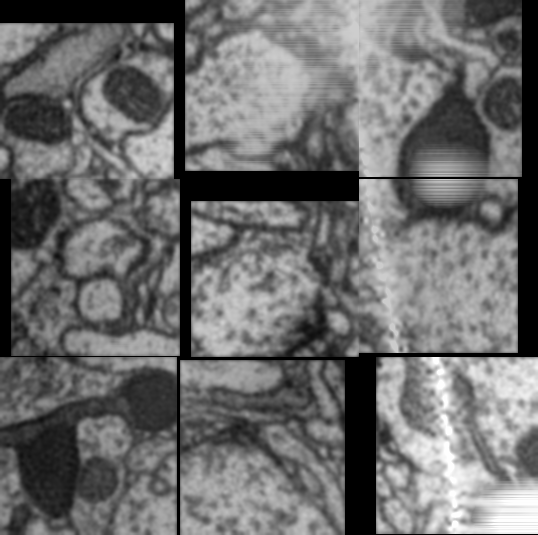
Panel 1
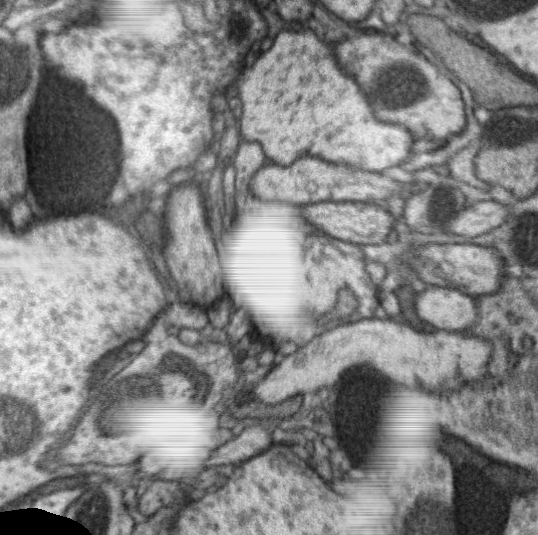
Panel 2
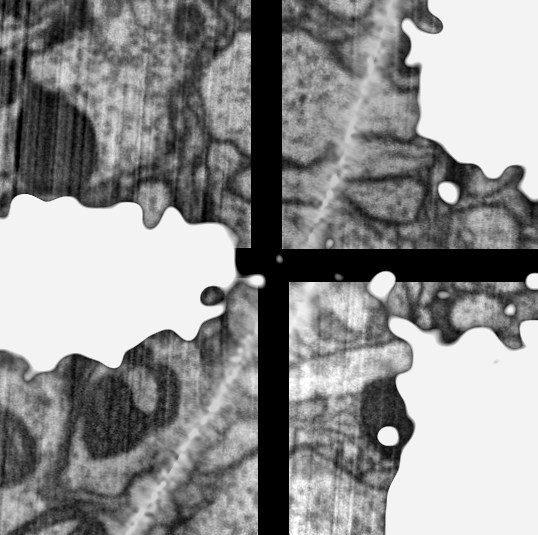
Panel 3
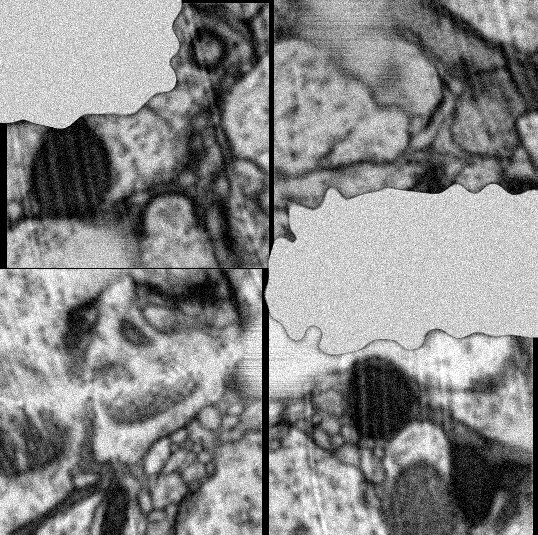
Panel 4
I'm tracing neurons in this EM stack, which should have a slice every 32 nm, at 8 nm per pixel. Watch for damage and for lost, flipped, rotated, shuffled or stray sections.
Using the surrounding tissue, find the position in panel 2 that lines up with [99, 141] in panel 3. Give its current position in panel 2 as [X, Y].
[126, 145]

